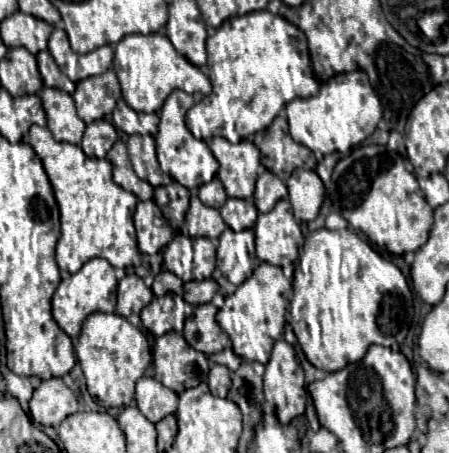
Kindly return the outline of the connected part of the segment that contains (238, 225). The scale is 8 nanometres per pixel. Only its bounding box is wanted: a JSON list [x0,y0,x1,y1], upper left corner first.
[220,198,258,232]

